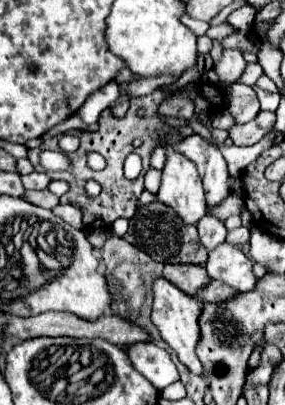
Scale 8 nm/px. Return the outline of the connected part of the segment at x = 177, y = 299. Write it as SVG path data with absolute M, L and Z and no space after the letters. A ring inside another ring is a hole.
M157 277L153 281L153 313L151 313L151 321L159 329L165 343L177 353L179 361L183 365L187 365L197 375L203 373L203 365L195 355L195 345L197 345L197 337L199 337L199 325L197 325L199 315L201 315L201 305L193 295L183 293L179 287L169 283L165 277Z

